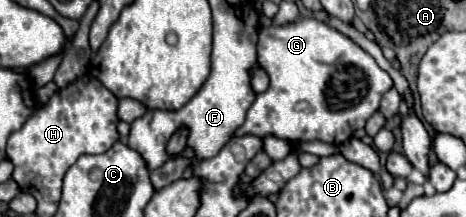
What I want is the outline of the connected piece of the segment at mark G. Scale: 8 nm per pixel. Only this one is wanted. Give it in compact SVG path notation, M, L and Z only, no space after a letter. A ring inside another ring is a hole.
M300 17L288 25L270 25L268 29L260 29L258 41L258 61L262 69L270 77L268 91L260 93L252 107L248 109L244 125L234 135L276 135L280 139L290 141L312 141L320 139L332 145L340 145L356 129L364 129L366 121L374 111L378 111L382 95L392 87L390 75L378 67L378 63L352 39L326 25L324 21L312 17ZM336 65L344 65L358 71L334 71L340 69Z

